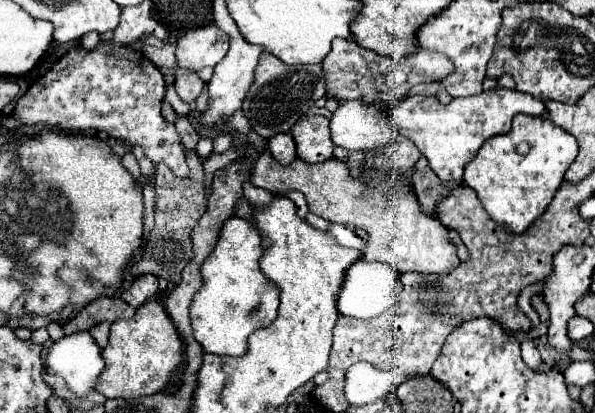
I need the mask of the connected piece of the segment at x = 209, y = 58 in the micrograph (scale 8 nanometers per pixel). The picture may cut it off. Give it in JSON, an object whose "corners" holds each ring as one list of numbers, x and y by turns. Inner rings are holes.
{"corners":[[213,24,189,30,175,46,177,66,195,72,205,66,215,66,227,54,227,46,227,34]]}

